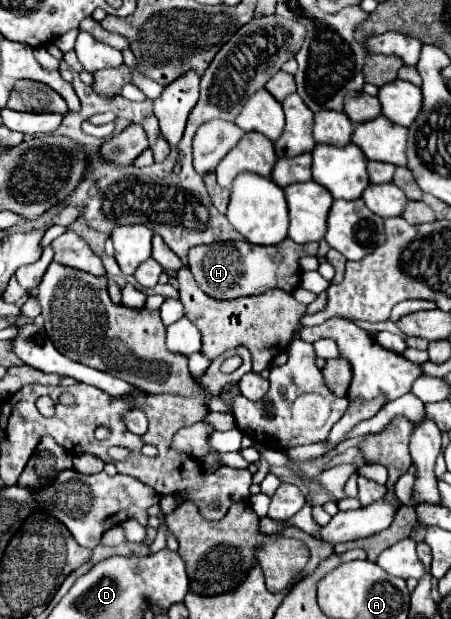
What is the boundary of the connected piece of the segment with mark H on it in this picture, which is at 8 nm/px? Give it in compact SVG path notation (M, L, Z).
M290 239L278 243L278 247L256 247L250 245L248 241L230 241L190 249L188 267L198 287L214 299L238 299L248 295L262 295L268 289L276 287L292 293L300 283L300 259L304 255L316 255L316 251L318 243L306 243L300 247Z

